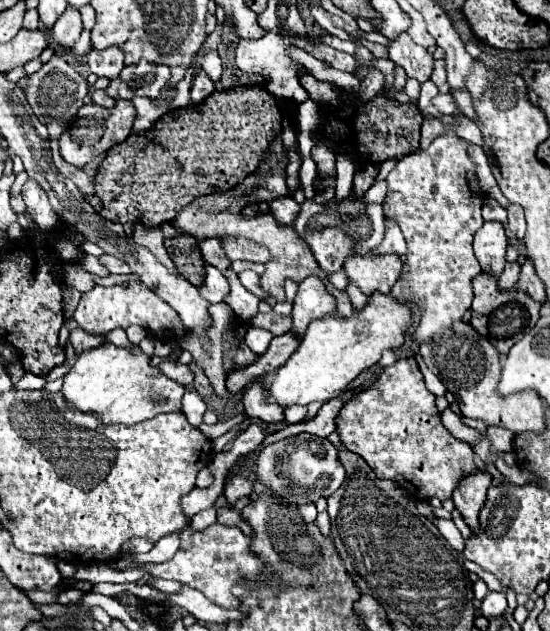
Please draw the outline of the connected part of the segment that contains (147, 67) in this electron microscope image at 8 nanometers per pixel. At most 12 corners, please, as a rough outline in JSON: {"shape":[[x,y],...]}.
{"shape":[[138,62],[108,84],[124,100],[156,98],[168,80],[166,66]]}

